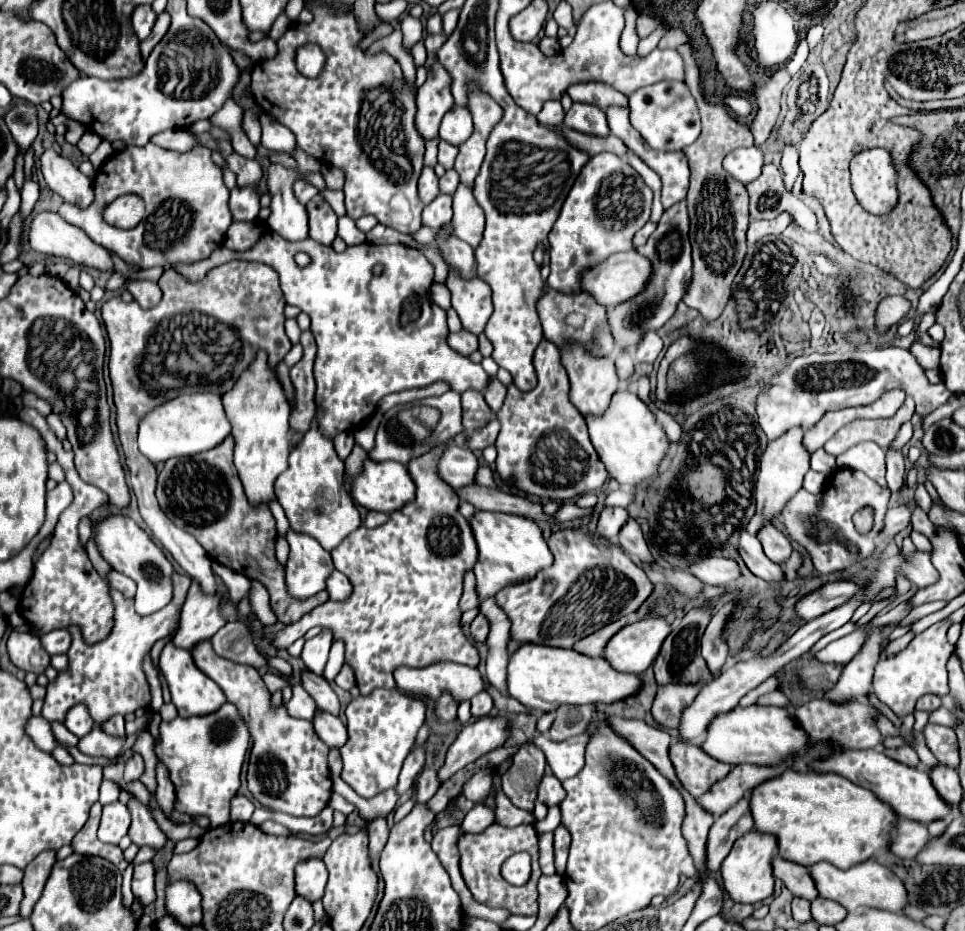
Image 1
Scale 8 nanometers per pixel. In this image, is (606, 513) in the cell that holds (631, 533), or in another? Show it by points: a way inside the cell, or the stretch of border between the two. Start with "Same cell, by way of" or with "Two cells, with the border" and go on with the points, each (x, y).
Two cells, with the border (615, 544), (619, 532), (621, 531), (621, 528), (624, 526), (624, 523), (628, 522), (628, 519), (632, 515)

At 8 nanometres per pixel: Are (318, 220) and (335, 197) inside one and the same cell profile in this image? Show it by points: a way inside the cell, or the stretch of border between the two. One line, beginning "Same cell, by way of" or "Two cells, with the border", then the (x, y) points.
Two cells, with the border (318, 193), (331, 205), (331, 208), (333, 208), (335, 214), (337, 214), (338, 217)

